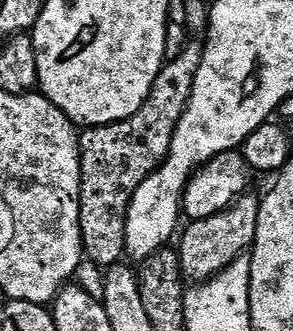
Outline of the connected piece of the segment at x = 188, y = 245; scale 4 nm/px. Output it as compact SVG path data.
M247 193L228 209L207 219L193 220L189 224L190 228L181 232L182 244L176 247L178 260L182 262L183 276L187 280L194 279L190 281L205 281L230 267L232 261L243 258L254 246L261 208L259 196Z

